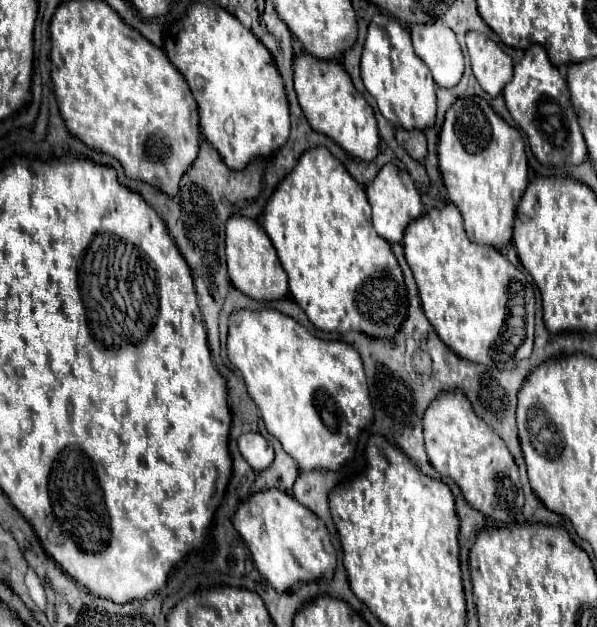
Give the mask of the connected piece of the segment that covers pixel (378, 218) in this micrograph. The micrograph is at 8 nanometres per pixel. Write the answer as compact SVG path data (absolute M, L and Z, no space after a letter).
M385 164L375 180L367 186L367 198L373 210L373 228L381 238L385 238L389 244L399 244L403 240L403 232L409 226L411 220L421 216L421 196L415 188L415 182L411 180L407 170L399 170L393 164Z

